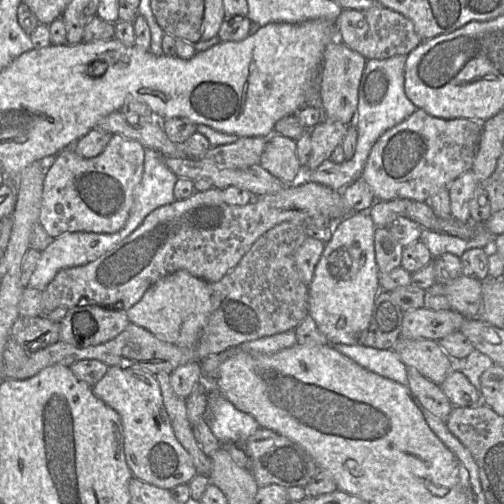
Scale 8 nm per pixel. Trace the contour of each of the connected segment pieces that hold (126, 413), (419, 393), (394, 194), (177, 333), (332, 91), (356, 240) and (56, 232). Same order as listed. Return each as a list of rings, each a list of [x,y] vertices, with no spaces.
[[[109,366],[105,375],[92,386],[92,391],[120,416],[125,461],[135,478],[170,490],[188,484],[197,475],[190,454],[175,437],[153,374],[138,367]]]
[[[415,368],[407,369],[408,387],[413,396],[442,422],[446,422],[453,409],[452,403],[439,385],[420,374]]]
[[[418,108],[376,141],[360,178],[370,185],[377,201],[394,199],[428,201],[442,188],[449,188],[450,184],[464,172],[471,170],[478,151],[481,131],[482,122],[466,118],[443,119]]]
[[[186,270],[171,273],[151,285],[125,314],[129,323],[140,326],[161,341],[187,347],[195,344],[211,311],[211,284]]]
[[[339,39],[327,46],[322,64],[320,87],[324,118],[347,125],[354,122],[359,99],[359,85],[367,61],[363,55],[350,49]]]
[[[367,211],[347,215],[333,226],[332,238],[326,243],[316,265],[313,279],[308,286],[308,315],[330,343],[354,345],[358,342],[360,334],[370,324],[374,301],[381,290],[375,258],[374,233],[376,228]]]
[[[118,133],[112,135],[105,149],[95,157],[84,158],[75,152],[73,146],[69,150],[62,150],[45,174],[39,224],[53,239],[69,232],[117,232],[129,217],[135,192],[142,181],[144,158],[145,148],[140,142]]]

